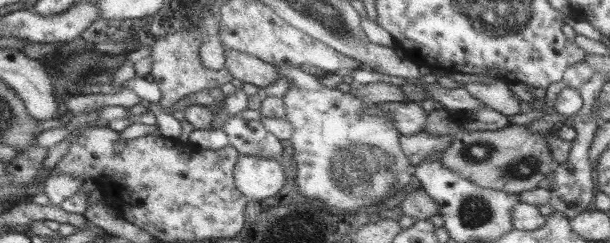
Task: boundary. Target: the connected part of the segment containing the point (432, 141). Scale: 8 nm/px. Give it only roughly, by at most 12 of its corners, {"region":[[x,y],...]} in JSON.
{"region":[[398,134],[412,168],[451,144],[448,135]]}

